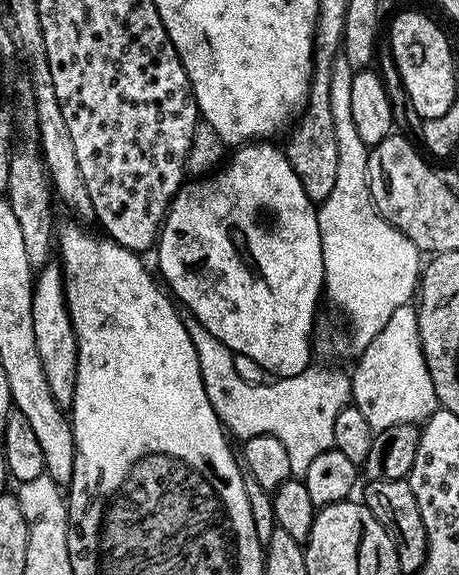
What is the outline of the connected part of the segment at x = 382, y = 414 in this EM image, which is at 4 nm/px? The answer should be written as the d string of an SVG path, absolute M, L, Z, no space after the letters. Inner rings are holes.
M404 304L395 310L383 330L360 353L358 360L355 372L351 374L351 398L375 432L401 423L420 423L437 410L437 395L422 352L414 305Z

